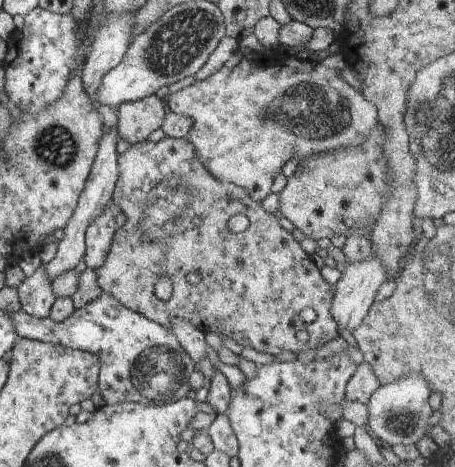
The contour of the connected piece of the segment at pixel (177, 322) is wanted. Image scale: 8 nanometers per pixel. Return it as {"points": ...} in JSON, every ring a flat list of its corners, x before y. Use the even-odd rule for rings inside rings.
{"points":[[182,318,172,319,170,332,175,334,182,348,184,348,195,363,200,362,202,358,208,358,206,354,209,347,207,338,205,334,191,322]]}

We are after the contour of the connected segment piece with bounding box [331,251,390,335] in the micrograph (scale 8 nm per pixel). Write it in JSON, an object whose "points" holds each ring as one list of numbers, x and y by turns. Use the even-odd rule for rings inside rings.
{"points":[[376,251,369,259,346,265,342,272,342,279,335,284,336,290,331,302,331,315,337,322,338,334,340,334,339,329,346,328,348,332,354,335,355,328,360,326,364,317,367,316,368,308,372,306,378,288,390,279,383,267,383,263,376,256]]}

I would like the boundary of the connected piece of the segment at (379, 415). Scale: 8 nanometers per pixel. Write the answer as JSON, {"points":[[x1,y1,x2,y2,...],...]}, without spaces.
{"points":[[421,374,404,375,404,378,396,379,396,382,385,383,384,386,378,387,367,404,369,410,367,423,376,436,375,438,379,438,390,446,396,444,417,445,429,435,428,418,433,411,428,398,432,393,429,382,426,382]]}

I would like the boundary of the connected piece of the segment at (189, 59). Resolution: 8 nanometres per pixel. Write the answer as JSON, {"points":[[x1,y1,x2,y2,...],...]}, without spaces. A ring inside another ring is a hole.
{"points":[[188,1,170,7,161,14,160,18,156,19,156,22,150,24,142,34,132,40,120,64,102,77,100,88,97,89,95,96,96,104,119,107,122,103,142,100,150,95,155,95,162,86,170,86,186,76,194,76,204,66,209,54,216,50,225,34,225,18,216,3]]}

